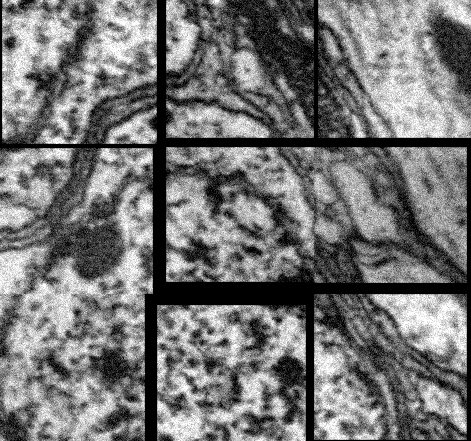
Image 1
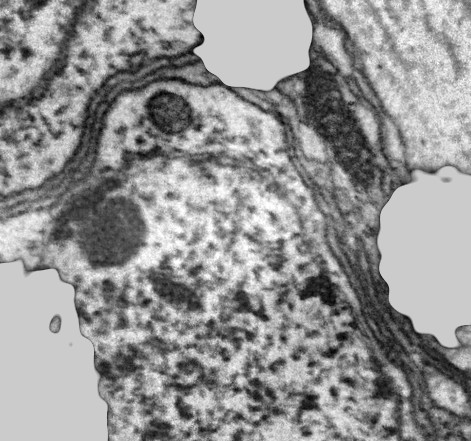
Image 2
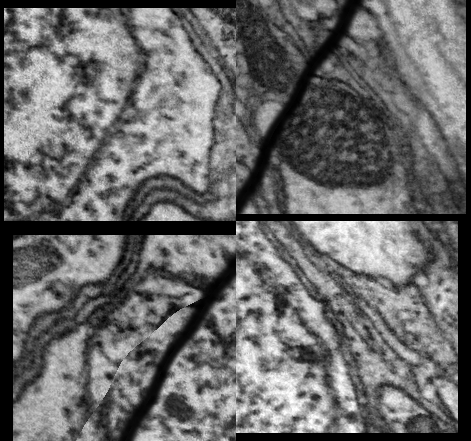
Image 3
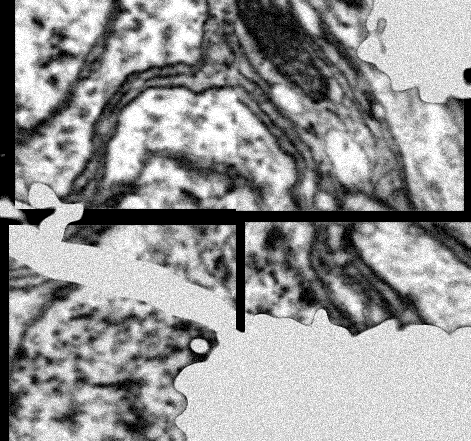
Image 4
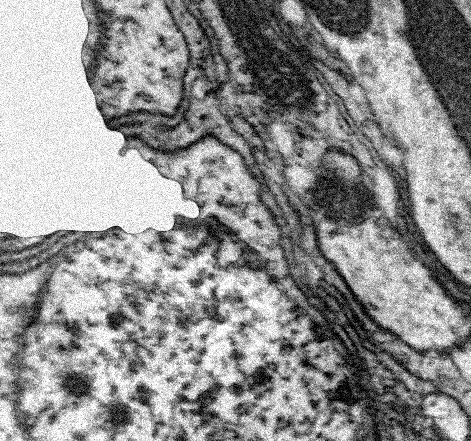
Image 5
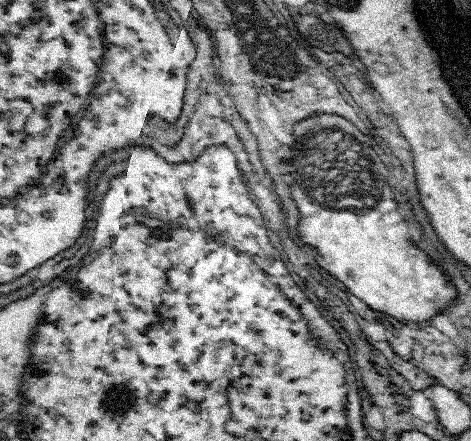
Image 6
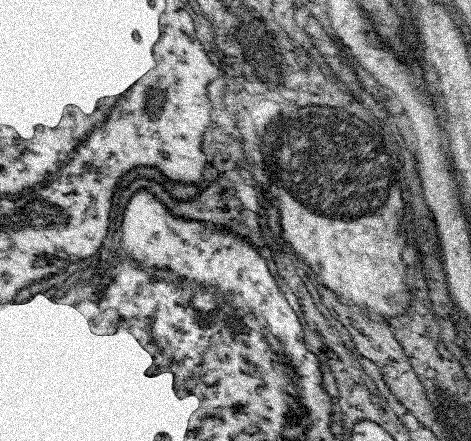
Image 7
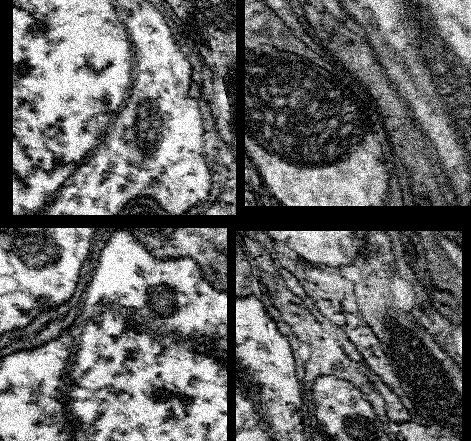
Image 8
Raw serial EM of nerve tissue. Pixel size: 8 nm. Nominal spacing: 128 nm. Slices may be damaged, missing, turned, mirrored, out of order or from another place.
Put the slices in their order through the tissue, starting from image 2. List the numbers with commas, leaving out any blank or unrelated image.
2, 1, 4, 5, 6, 3, 7, 8

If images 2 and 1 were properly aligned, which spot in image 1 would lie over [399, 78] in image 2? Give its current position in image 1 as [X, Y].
[388, 75]

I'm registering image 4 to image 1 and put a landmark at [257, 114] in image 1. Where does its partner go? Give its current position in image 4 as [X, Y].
[247, 88]

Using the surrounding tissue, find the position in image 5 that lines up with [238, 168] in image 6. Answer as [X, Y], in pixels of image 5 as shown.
[235, 181]

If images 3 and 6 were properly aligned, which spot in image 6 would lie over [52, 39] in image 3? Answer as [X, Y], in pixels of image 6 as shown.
[29, 32]

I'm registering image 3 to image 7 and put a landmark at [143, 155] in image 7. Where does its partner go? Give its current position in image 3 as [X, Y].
[158, 182]

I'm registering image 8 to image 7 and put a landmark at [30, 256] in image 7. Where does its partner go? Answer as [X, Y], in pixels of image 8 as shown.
[5, 292]

